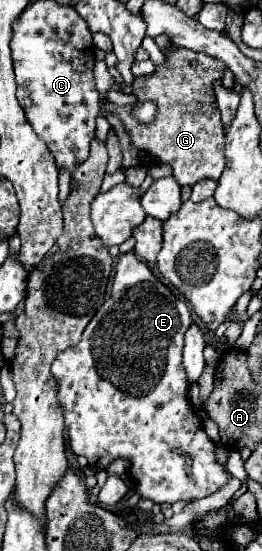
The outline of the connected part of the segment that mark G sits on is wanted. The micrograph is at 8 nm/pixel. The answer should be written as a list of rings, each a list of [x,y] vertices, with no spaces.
[[[176,47],[176,51],[172,55],[166,57],[166,65],[158,67],[154,75],[150,77],[138,77],[134,79],[134,93],[138,95],[138,99],[142,101],[152,101],[156,103],[158,111],[156,111],[156,119],[152,123],[138,123],[132,114],[132,106],[118,106],[111,102],[106,102],[104,107],[108,111],[112,111],[123,122],[125,131],[132,137],[132,145],[138,149],[148,151],[156,161],[168,163],[174,169],[174,177],[180,185],[196,185],[198,181],[204,179],[214,179],[218,181],[224,165],[226,165],[226,157],[224,157],[224,125],[220,121],[220,111],[214,99],[214,89],[212,83],[216,79],[222,77],[224,73],[224,63],[220,59],[208,57],[204,53],[194,53],[188,51],[184,47]]]

